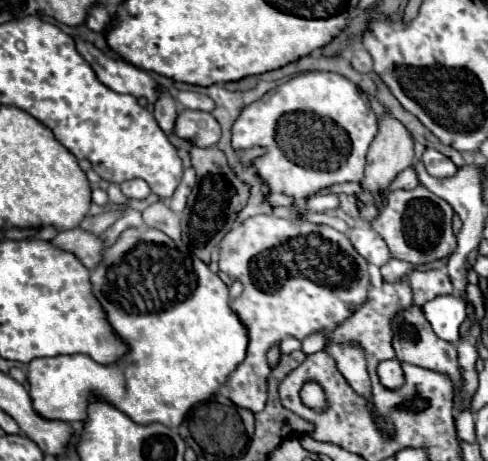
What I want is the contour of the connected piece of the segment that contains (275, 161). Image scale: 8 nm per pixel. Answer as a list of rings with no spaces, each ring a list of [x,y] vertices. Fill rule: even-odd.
[[[312,71],[292,77],[290,81],[262,95],[258,101],[246,105],[240,111],[238,119],[232,123],[232,149],[238,155],[252,147],[266,149],[264,155],[256,157],[252,163],[258,177],[268,185],[272,193],[286,193],[293,197],[295,201],[292,209],[300,213],[305,202],[321,189],[350,181],[361,182],[364,179],[366,149],[374,135],[376,115],[372,113],[366,95],[352,81],[338,73]]]

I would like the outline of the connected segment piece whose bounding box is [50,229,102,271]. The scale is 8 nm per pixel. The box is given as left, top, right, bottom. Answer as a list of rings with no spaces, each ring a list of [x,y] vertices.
[[[80,229],[62,231],[50,243],[62,251],[76,255],[88,271],[92,271],[92,267],[96,267],[96,263],[100,263],[102,259],[102,251],[100,251],[102,241],[88,231],[80,231]]]

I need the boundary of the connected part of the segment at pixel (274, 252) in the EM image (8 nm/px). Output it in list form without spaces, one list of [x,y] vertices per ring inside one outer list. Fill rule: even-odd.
[[[256,215],[248,217],[244,223],[236,223],[224,239],[218,243],[218,255],[220,255],[220,271],[226,273],[230,279],[238,279],[244,287],[242,295],[238,299],[230,301],[232,311],[238,315],[240,323],[248,331],[248,351],[246,359],[232,371],[226,379],[228,399],[238,405],[246,407],[252,413],[258,413],[264,409],[266,403],[266,377],[268,377],[268,363],[266,353],[270,347],[278,345],[286,337],[296,337],[298,341],[306,339],[312,333],[322,331],[326,335],[326,347],[324,351],[334,359],[338,371],[346,379],[346,383],[366,401],[372,399],[370,391],[370,377],[366,371],[366,355],[362,347],[358,347],[352,341],[334,343],[332,333],[336,327],[340,327],[342,321],[346,321],[358,307],[366,303],[368,287],[370,287],[370,275],[368,275],[368,261],[352,247],[350,239],[328,227],[328,225],[314,225],[308,221],[298,219],[280,219],[274,215]]]

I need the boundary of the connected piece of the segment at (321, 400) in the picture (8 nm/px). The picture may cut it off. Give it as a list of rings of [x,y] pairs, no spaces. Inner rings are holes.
[[[316,381],[304,383],[304,387],[300,391],[300,399],[302,399],[302,403],[306,407],[310,407],[314,411],[326,411],[328,409],[328,401],[326,401],[324,389]]]

